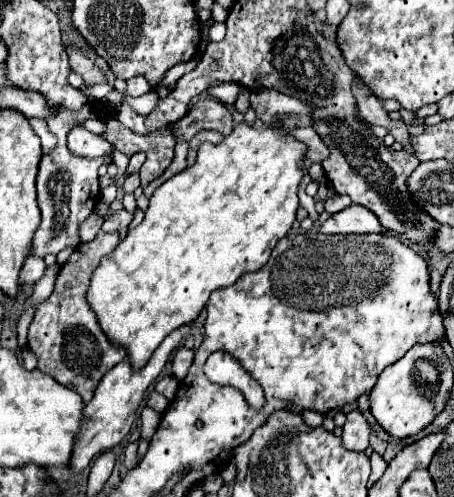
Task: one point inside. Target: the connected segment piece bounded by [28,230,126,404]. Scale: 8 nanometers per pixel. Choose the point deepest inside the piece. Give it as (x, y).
(65, 335)

